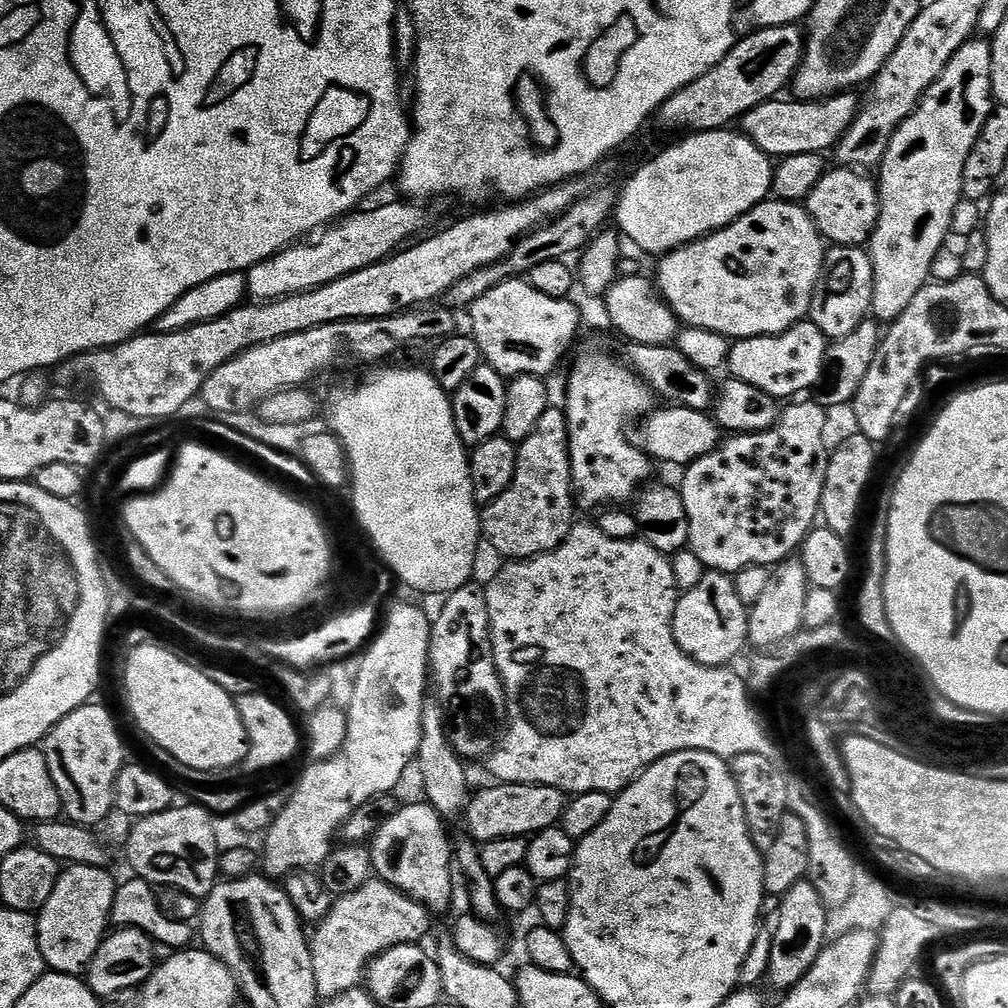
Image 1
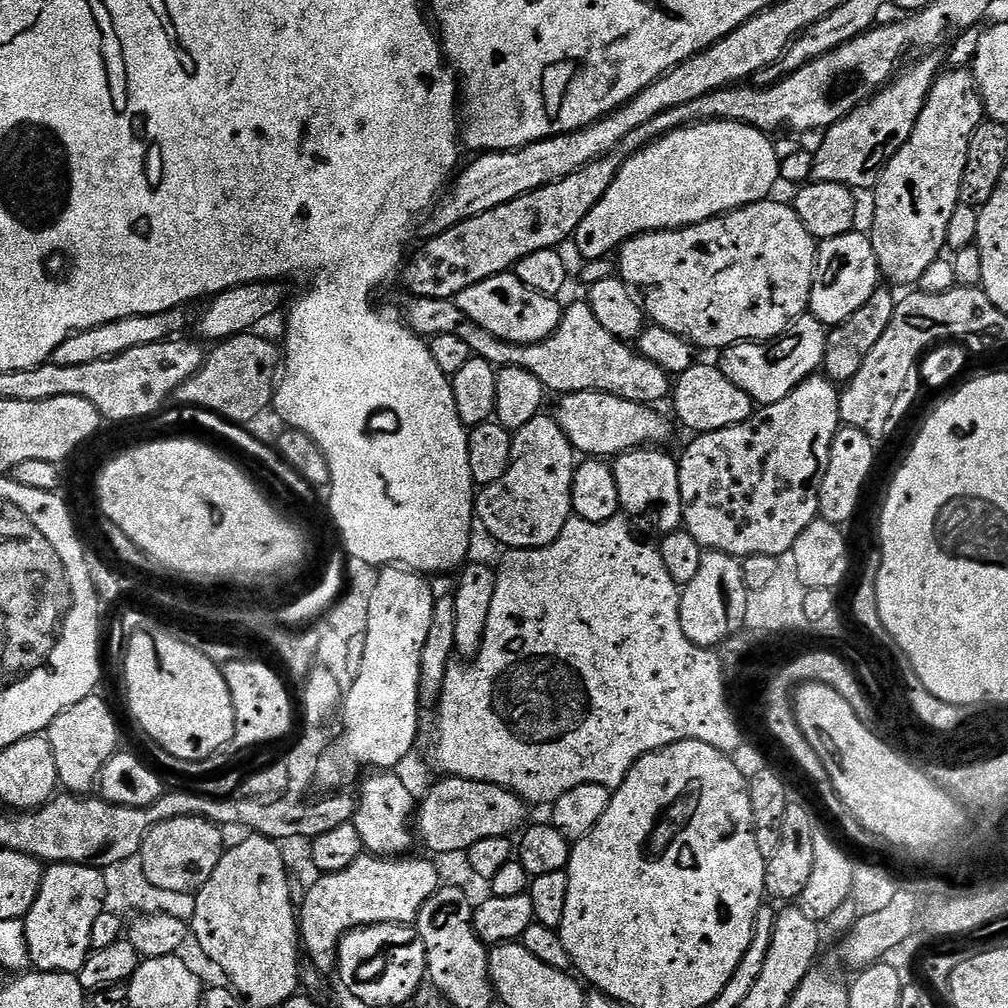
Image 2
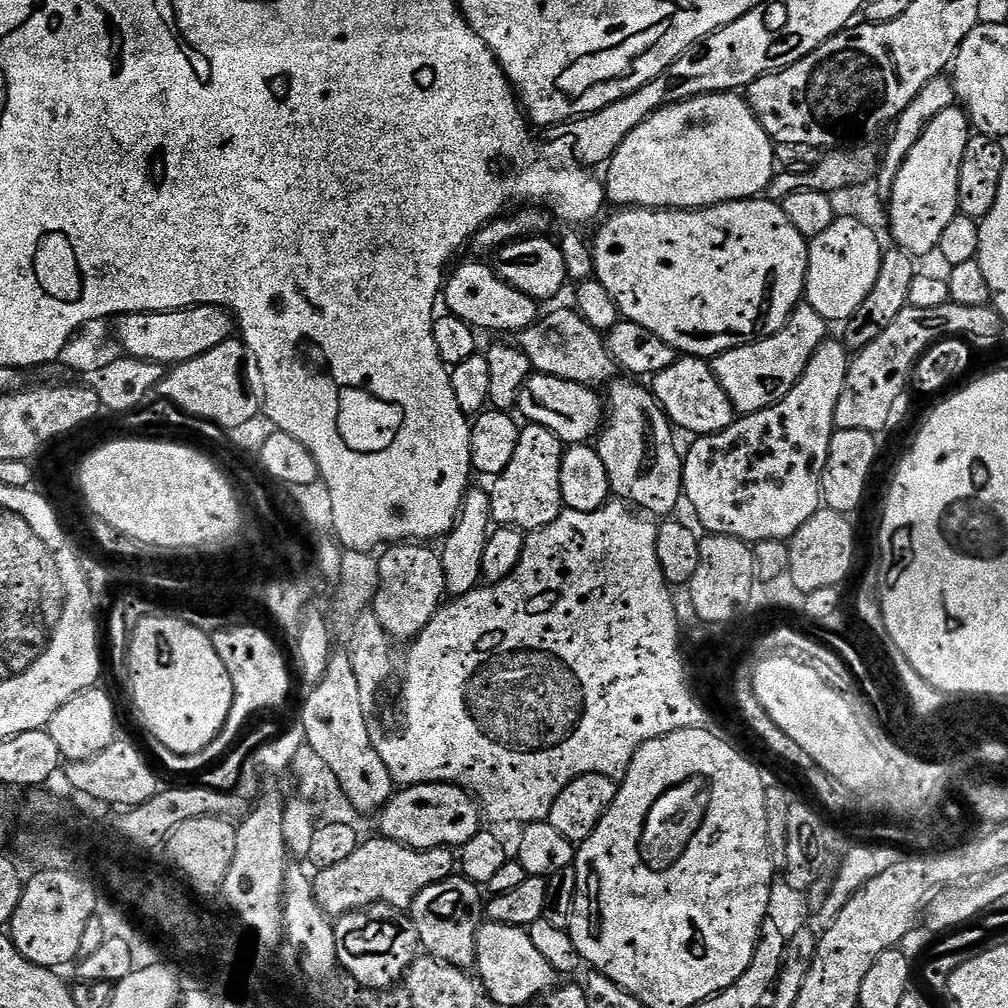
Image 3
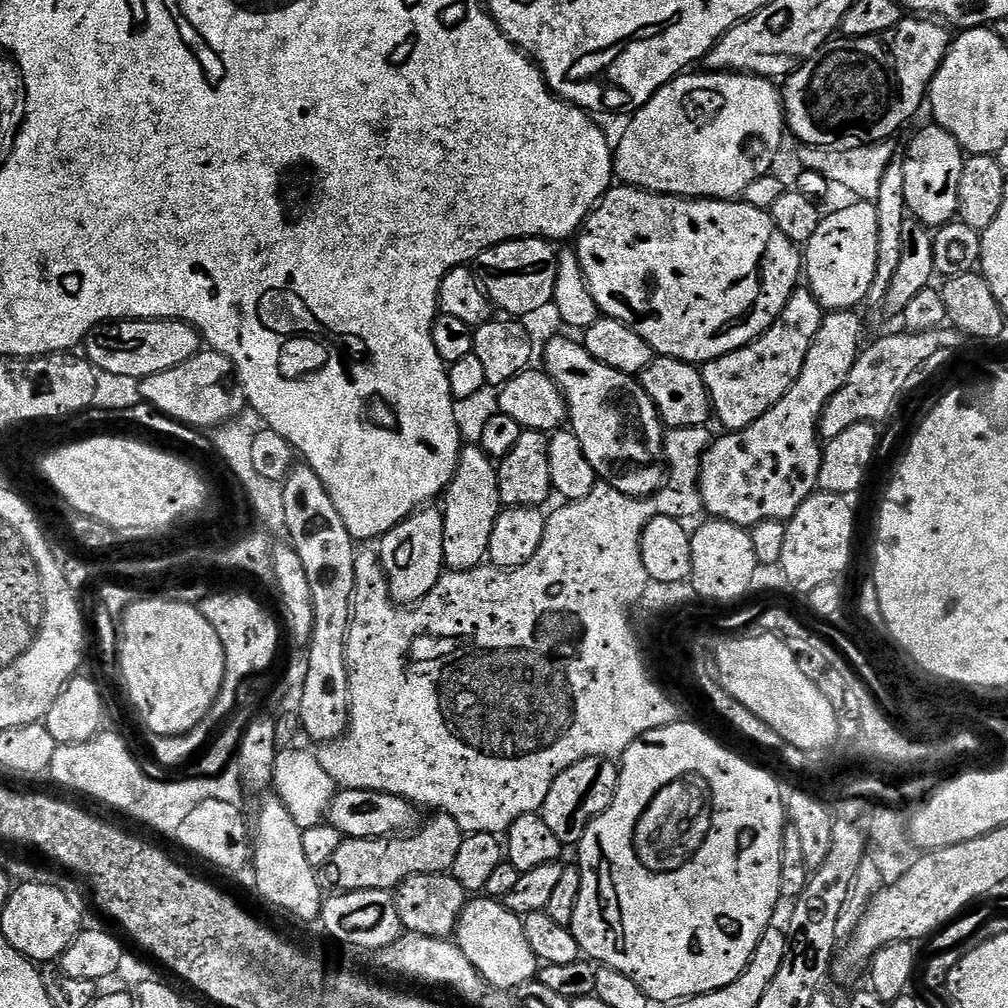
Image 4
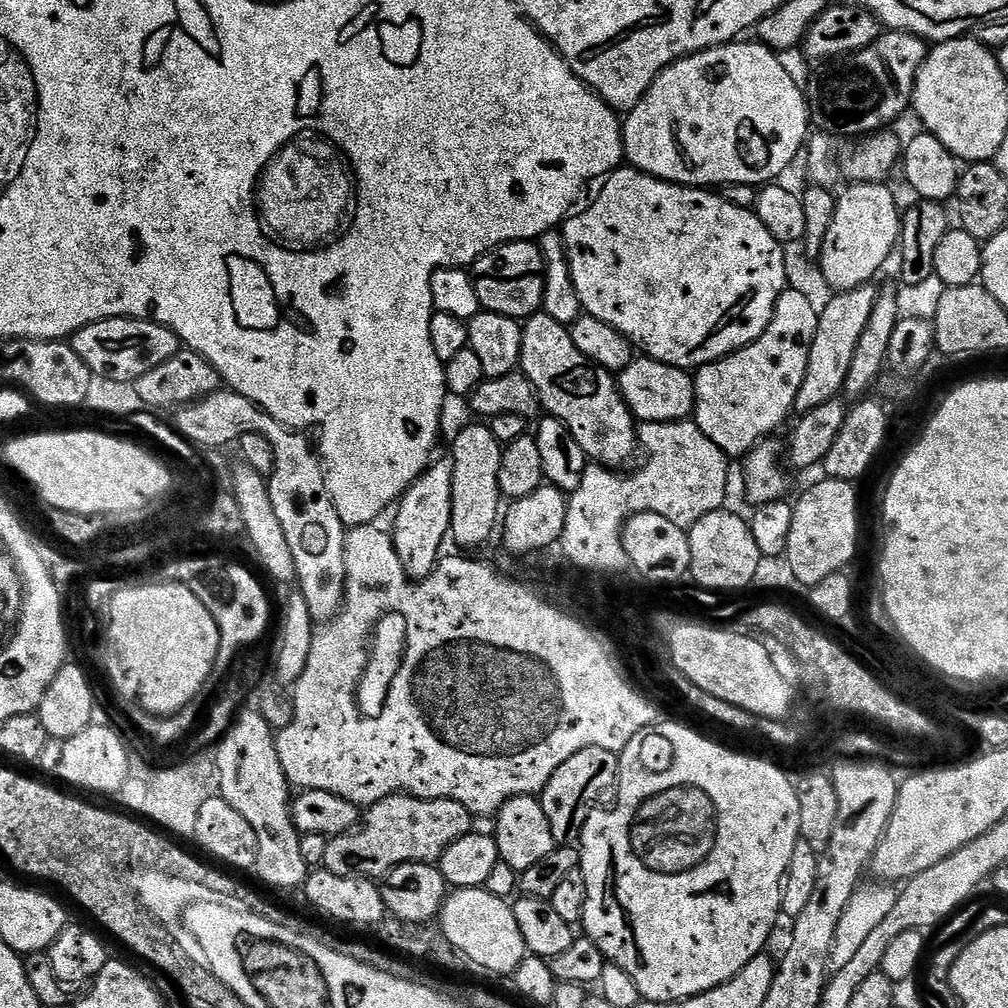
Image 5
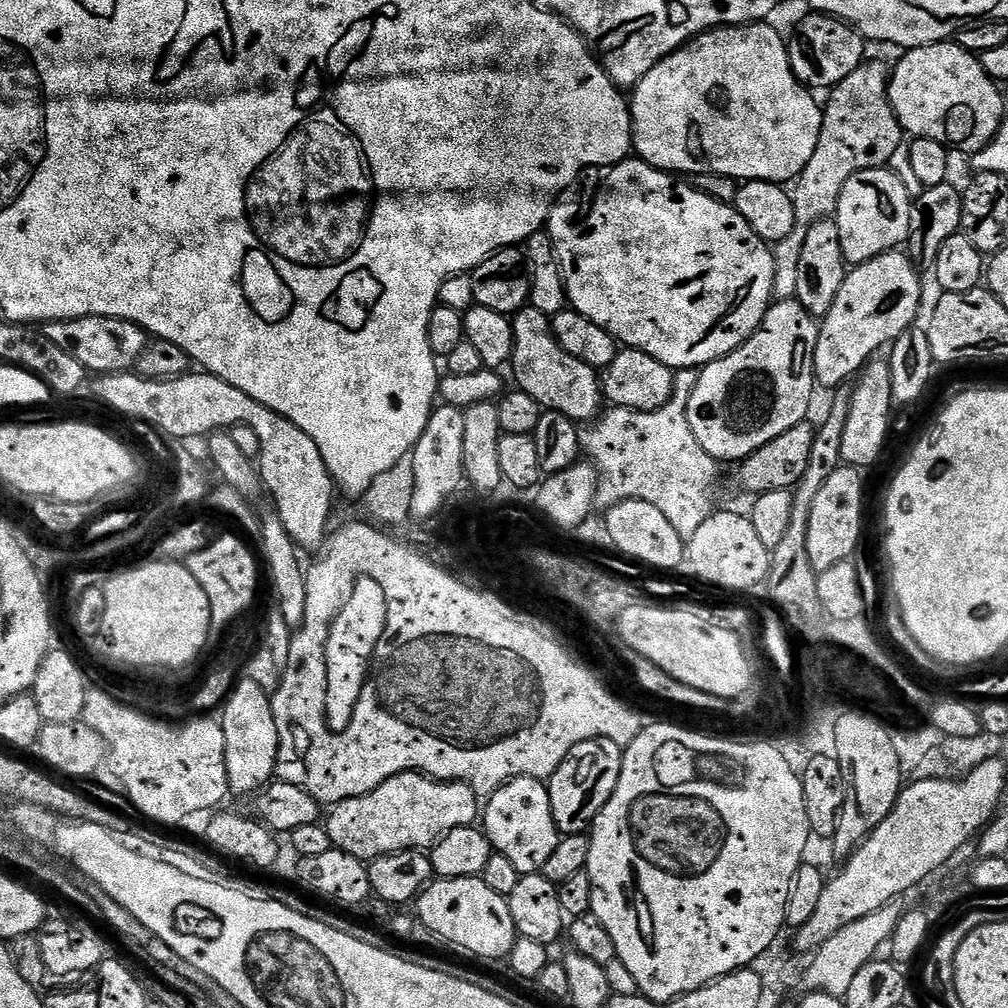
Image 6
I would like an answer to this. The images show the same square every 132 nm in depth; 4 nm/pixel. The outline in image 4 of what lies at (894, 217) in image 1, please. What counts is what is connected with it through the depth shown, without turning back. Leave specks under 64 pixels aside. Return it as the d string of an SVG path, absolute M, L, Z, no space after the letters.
M924 128L908 144L908 153L902 156L906 178L906 206L909 213L929 229L935 230L951 221L960 211L958 206L958 182L962 182L962 170L966 153L960 143L944 128Z

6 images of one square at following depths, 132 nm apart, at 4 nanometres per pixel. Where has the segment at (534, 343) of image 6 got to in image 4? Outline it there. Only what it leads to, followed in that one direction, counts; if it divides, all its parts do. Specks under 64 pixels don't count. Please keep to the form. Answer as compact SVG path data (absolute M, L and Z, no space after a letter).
M564 336L554 337L545 346L542 368L560 387L568 404L570 431L582 442L582 454L603 483L635 500L652 496L664 487L666 428L637 377L602 366L602 362L590 358L583 343L575 344Z

